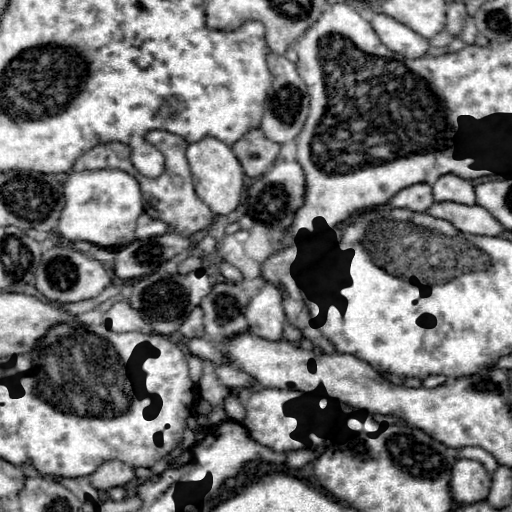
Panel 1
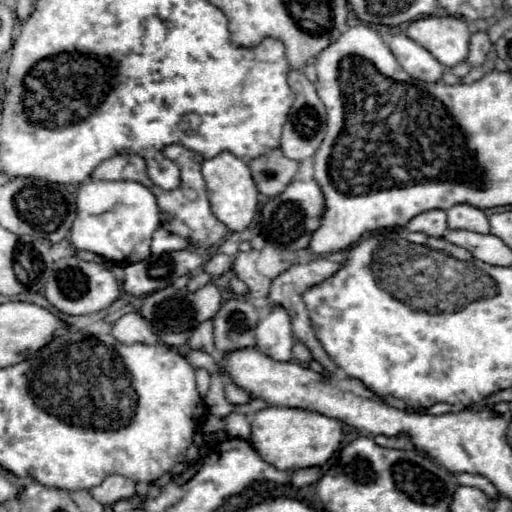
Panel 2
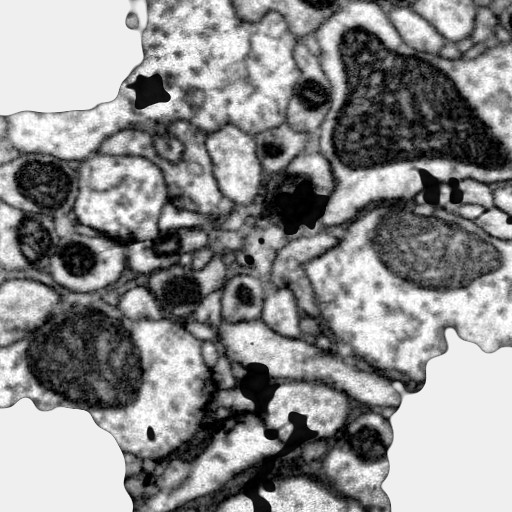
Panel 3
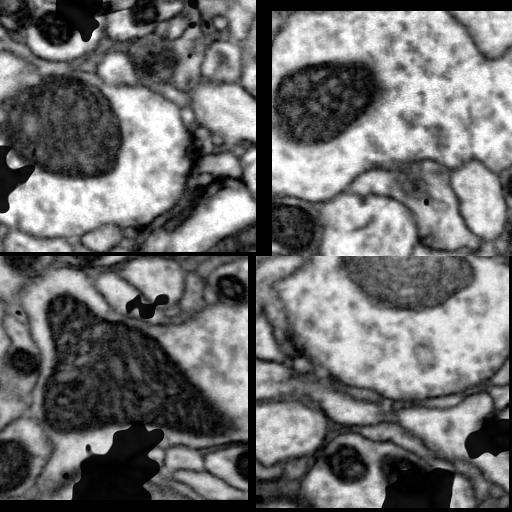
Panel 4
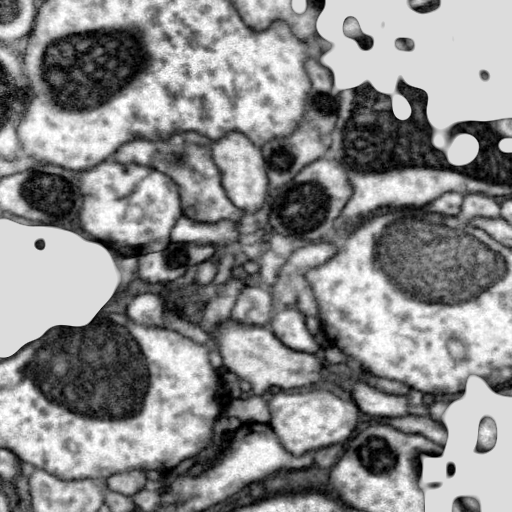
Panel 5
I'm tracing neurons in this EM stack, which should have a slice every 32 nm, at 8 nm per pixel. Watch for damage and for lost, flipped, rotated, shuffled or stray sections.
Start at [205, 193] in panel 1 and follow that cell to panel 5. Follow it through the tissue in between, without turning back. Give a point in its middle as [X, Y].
[244, 180]

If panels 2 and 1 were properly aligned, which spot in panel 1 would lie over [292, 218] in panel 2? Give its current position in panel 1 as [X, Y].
[278, 198]

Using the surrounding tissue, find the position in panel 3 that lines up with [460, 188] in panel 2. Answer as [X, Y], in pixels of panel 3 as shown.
[466, 162]

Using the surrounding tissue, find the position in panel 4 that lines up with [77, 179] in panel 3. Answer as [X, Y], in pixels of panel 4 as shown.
[324, 221]

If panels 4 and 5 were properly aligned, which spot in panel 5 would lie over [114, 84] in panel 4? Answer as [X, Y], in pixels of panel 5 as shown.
[144, 327]

